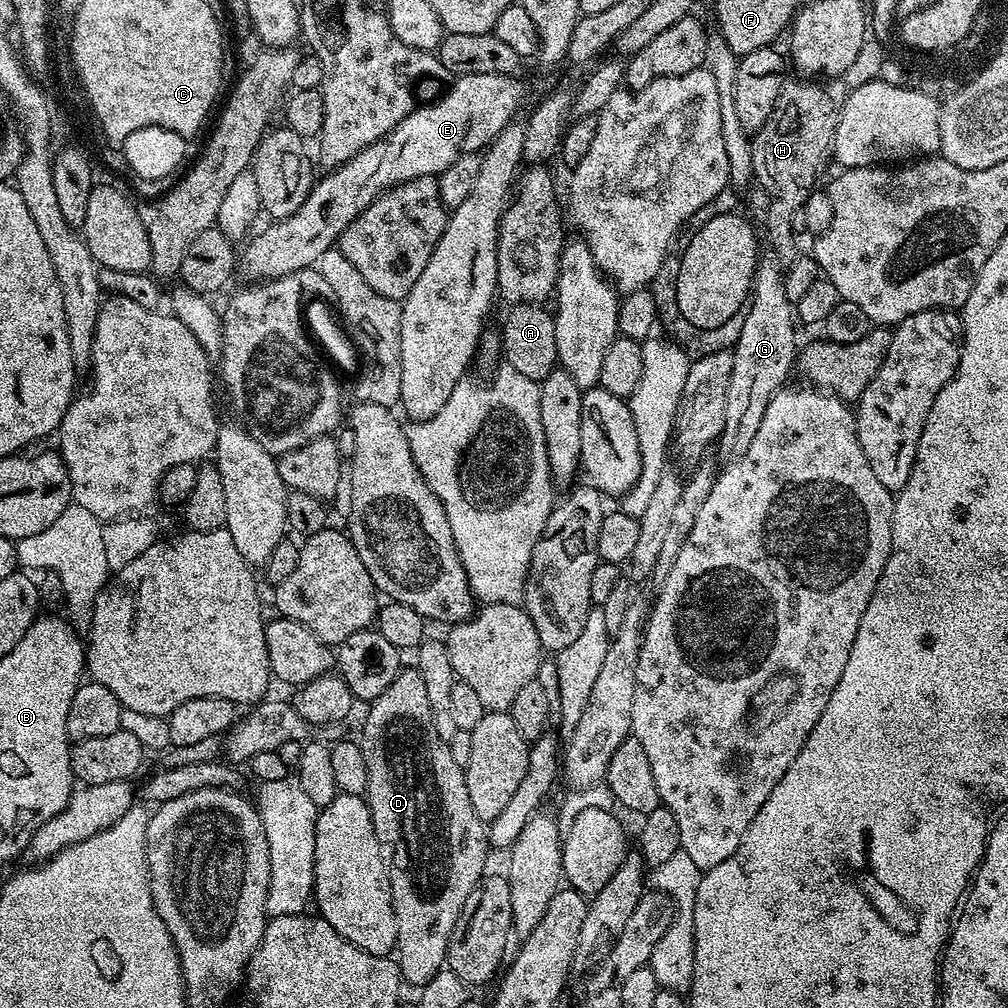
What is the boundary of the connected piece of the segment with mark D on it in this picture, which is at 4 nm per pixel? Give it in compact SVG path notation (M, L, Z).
M414 666L401 667L397 672L394 682L378 694L378 698L367 705L368 713L364 716L364 725L360 728L358 743L362 750L362 755L366 757L366 770L368 771L368 791L366 799L368 809L374 822L374 834L380 843L380 853L384 856L384 866L388 869L388 885L392 891L392 905L396 915L396 925L398 926L398 938L396 939L395 959L400 966L400 974L405 985L413 984L419 986L430 982L434 974L445 967L448 958L448 943L450 934L454 930L454 922L458 922L458 914L462 914L462 906L466 906L466 898L470 898L470 890L479 882L481 876L485 875L484 863L488 860L490 845L485 821L474 814L474 806L470 806L470 794L466 790L466 778L464 769L454 762L448 749L448 741L438 738L438 730L434 730L434 718L430 710L430 698L426 694L426 685L422 683L422 674Z

